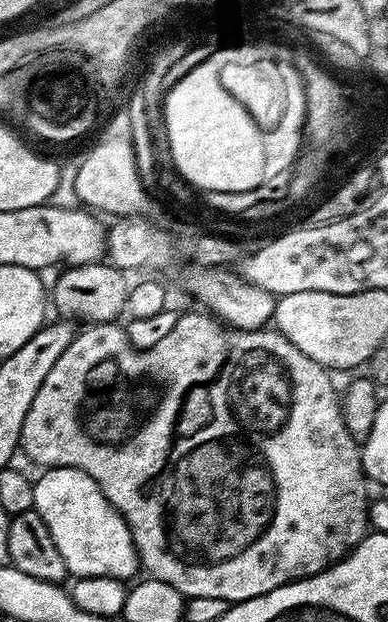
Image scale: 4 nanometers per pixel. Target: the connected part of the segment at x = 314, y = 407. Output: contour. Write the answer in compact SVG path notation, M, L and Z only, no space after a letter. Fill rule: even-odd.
M199 312L184 315L182 313L177 316L174 328L166 335L162 335L162 339L158 339L158 343L154 343L154 347L149 349L135 349L130 343L125 330L121 326L119 329L119 324L116 323L92 323L81 328L84 330L81 333L79 330L73 336L72 342L66 347L66 351L62 351L58 363L54 363L54 367L50 367L50 375L46 375L46 379L42 379L42 387L38 387L38 395L34 395L34 403L30 403L30 411L26 411L26 419L22 423L20 449L30 460L37 461L40 467L51 467L53 469L74 467L78 471L86 471L86 475L90 475L90 479L94 479L94 483L98 483L102 495L106 495L106 499L119 511L122 519L126 519L126 523L130 527L130 535L136 548L136 554L140 556L140 569L143 572L148 572L145 574L151 580L170 583L170 587L177 589L186 599L189 597L201 597L202 599L222 599L229 603L235 603L261 597L278 587L289 585L292 581L301 581L303 577L313 577L323 569L328 569L335 565L336 562L343 561L350 550L369 532L368 510L370 508L370 496L368 497L368 488L370 488L370 485L364 476L364 468L360 462L361 446L350 435L350 431L346 431L346 423L340 414L341 398L338 396L338 389L336 393L335 387L332 386L333 374L325 369L324 366L314 363L314 359L302 355L302 351L298 351L298 347L294 347L294 343L290 343L290 339L286 339L280 333L277 333L275 328L236 329L233 325L226 325L223 321L209 315L207 312Z

